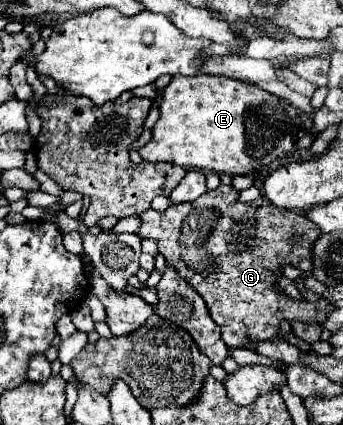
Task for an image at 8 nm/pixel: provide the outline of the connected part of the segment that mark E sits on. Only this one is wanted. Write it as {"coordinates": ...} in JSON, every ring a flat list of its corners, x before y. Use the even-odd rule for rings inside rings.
{"coordinates":[[175,75,163,91,159,111,161,117,153,127,153,139,141,147,141,157,145,161,171,161,181,167,197,167,203,171,227,175,249,175,261,165,269,165,293,155,297,149,297,133,303,129,299,119,289,119,289,115,299,115,291,103,285,103,277,95,263,91,257,85,221,75]]}

